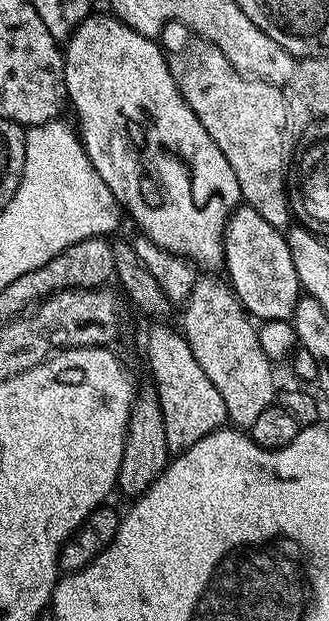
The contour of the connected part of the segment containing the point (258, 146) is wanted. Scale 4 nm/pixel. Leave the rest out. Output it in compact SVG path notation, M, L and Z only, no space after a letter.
M178 22L164 27L161 47L185 102L193 114L197 114L201 126L209 130L209 138L217 142L229 166L233 166L233 174L237 174L239 183L239 195L246 207L257 210L269 226L286 229L292 223L293 213L289 188L287 192L289 121L282 87L244 76L217 46Z

